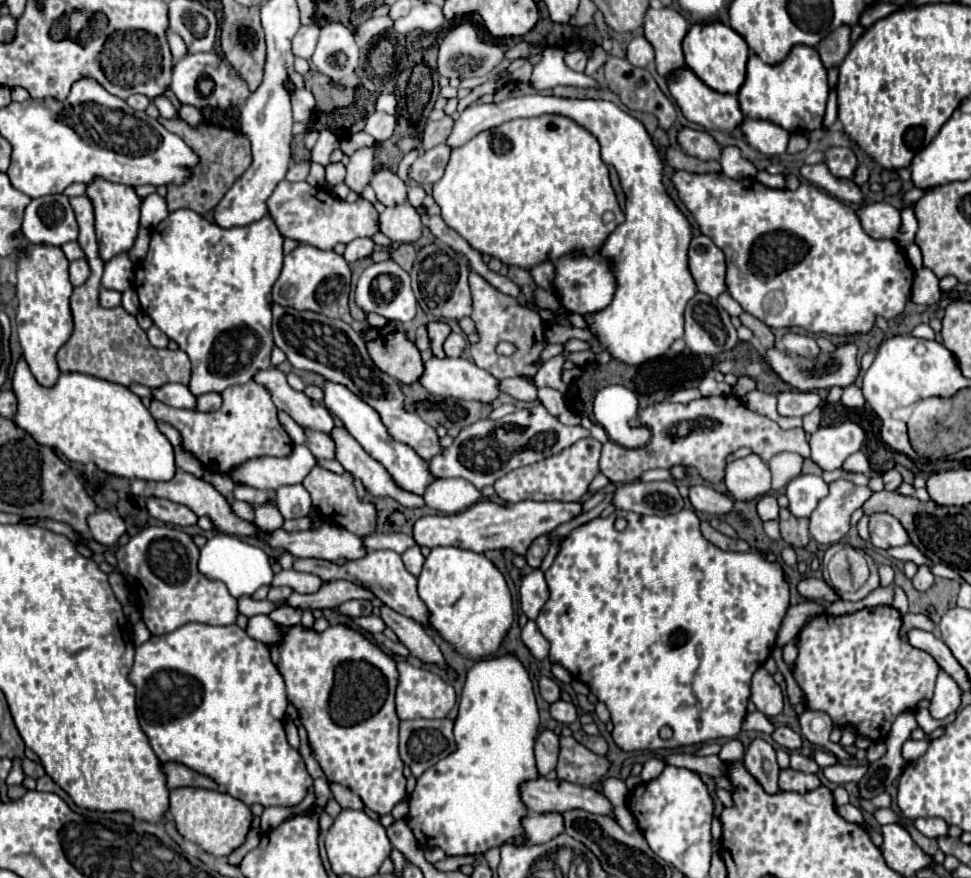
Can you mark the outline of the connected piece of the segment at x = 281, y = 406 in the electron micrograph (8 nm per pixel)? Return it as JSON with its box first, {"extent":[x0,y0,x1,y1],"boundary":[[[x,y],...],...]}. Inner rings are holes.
{"extent":[254,368,336,436],"boundary":[[[276,368],[260,370],[254,376],[254,382],[270,388],[272,400],[278,406],[278,410],[284,410],[286,414],[290,414],[300,426],[304,426],[308,430],[324,432],[328,436],[332,434],[332,430],[336,426],[332,414],[322,404],[310,402],[310,398],[304,392],[292,390],[286,382],[286,376],[280,370],[276,370]]]}

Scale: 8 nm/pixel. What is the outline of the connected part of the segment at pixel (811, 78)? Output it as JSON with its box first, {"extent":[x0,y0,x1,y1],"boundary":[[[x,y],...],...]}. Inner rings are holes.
{"extent":[736,44,828,134],"boundary":[[[802,44],[794,46],[790,54],[774,66],[762,62],[756,54],[750,54],[746,64],[746,80],[740,86],[736,98],[746,118],[770,120],[792,134],[810,134],[822,126],[822,116],[828,100],[826,68],[822,66],[818,52]]]}

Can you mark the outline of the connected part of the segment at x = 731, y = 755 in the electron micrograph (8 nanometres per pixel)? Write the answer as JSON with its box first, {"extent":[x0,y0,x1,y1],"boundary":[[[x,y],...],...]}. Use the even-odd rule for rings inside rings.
{"extent":[718,740,744,764],"boundary":[[[728,740],[728,742],[722,746],[722,750],[720,750],[718,756],[720,756],[724,762],[728,762],[728,764],[732,764],[732,762],[742,762],[742,758],[744,758],[744,746],[742,746],[740,740]]]}

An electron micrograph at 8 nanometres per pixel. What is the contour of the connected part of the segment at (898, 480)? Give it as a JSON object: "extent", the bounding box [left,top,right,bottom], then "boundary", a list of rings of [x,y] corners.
{"extent":[882,470,902,490],"boundary":[[[888,470],[884,476],[882,476],[884,484],[886,484],[886,490],[896,490],[900,484],[902,484],[902,474],[898,470]]]}

